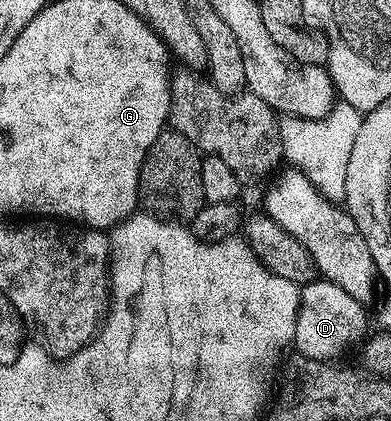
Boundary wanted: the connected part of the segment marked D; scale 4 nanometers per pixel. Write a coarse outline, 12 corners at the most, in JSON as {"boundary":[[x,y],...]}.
{"boundary":[[323,278],[299,291],[293,347],[331,361],[364,334],[365,305]]}

